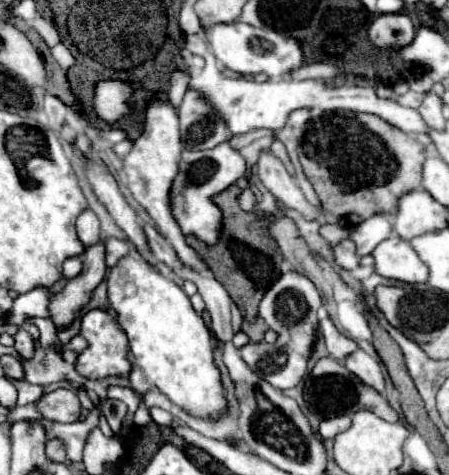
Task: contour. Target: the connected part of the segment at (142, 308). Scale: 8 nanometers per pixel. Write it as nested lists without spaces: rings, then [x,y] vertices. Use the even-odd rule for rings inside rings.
[[[130,254],[108,270],[106,282],[110,312],[126,332],[128,350],[146,380],[192,416],[216,418],[224,410],[226,400],[220,372],[214,364],[212,334],[182,288],[148,262]]]

